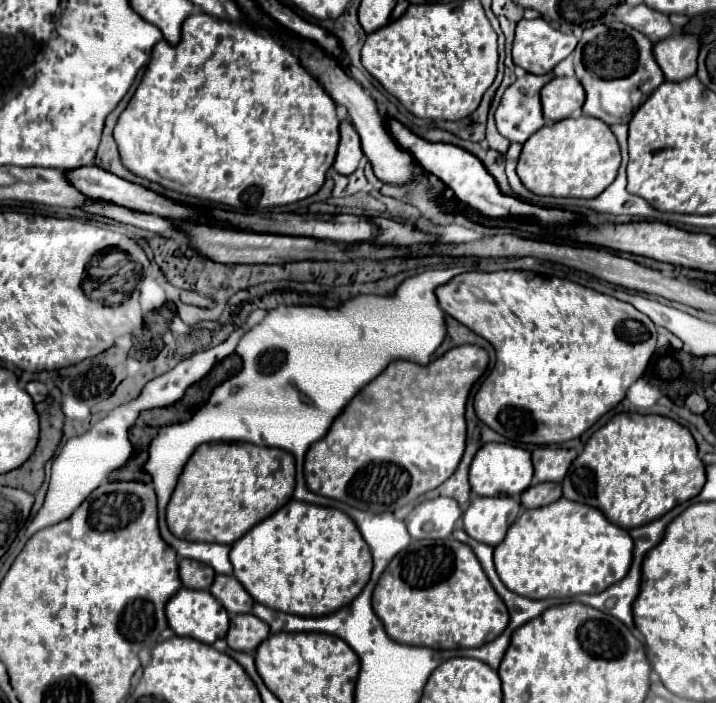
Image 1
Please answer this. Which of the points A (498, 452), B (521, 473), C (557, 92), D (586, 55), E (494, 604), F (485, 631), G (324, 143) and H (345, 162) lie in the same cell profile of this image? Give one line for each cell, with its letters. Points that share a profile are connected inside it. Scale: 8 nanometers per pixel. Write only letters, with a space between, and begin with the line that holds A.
A B
C
D
E F
G
H

